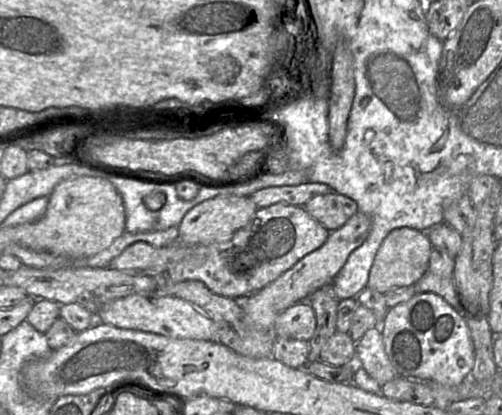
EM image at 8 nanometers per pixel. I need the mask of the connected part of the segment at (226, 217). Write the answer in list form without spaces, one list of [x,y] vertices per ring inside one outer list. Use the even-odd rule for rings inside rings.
[[[221,195],[206,200],[190,209],[178,225],[178,241],[185,245],[210,245],[228,240],[244,227],[258,207],[250,197]]]

